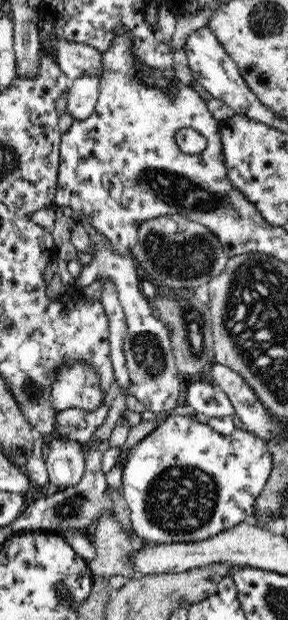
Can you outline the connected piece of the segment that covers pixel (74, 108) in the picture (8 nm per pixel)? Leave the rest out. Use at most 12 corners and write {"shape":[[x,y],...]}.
{"shape":[[98,75],[70,81],[67,112],[84,120],[95,109]]}

